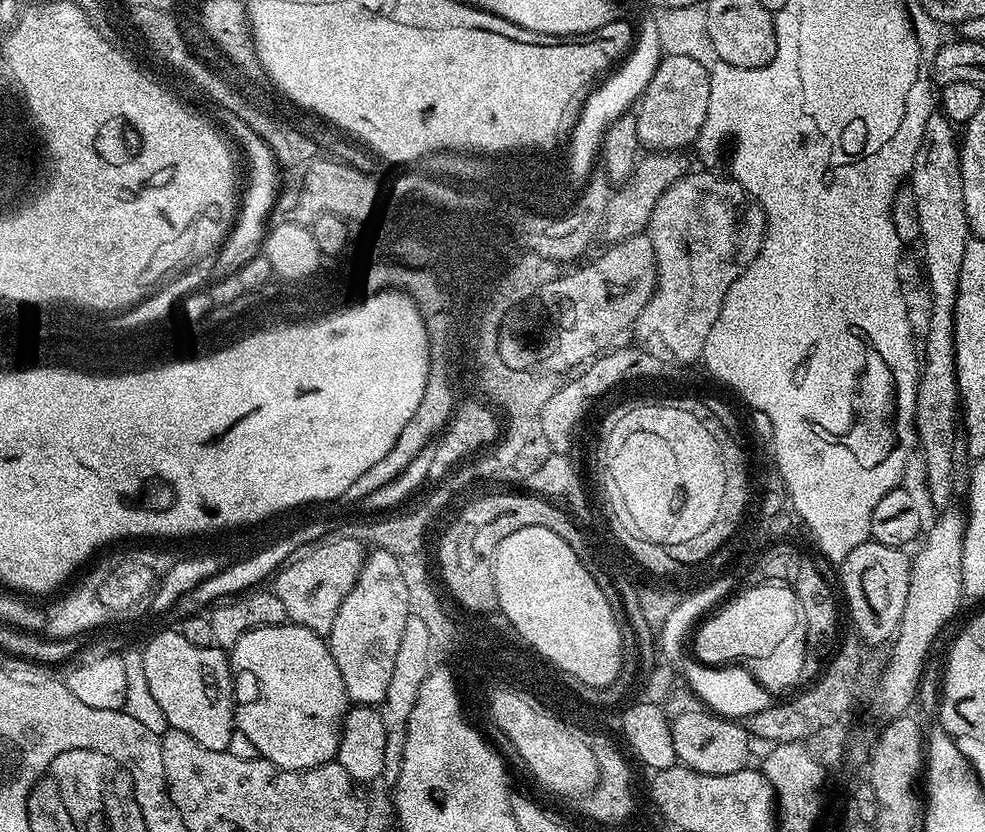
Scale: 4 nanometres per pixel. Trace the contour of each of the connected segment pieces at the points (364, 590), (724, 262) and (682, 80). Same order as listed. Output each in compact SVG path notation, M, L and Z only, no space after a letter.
M373 550L369 551L360 576L334 618L334 626L326 633L328 649L338 666L338 674L342 674L344 693L356 706L383 704L394 674L398 642L402 642L402 630L410 615L399 563L399 558L390 552L377 555Z
M689 171L681 176L680 179L675 180L662 194L662 198L658 198L658 202L648 219L646 235L650 238L650 242L656 251L656 288L652 291L650 300L646 302L646 306L642 306L642 310L636 318L634 333L636 332L637 340L635 343L643 346L649 353L675 363L695 365L703 357L706 337L710 335L710 329L714 326L714 321L718 319L718 310L722 310L722 302L726 298L726 290L730 290L730 286L734 286L736 279L744 273L746 266L750 266L750 262L754 262L754 258L760 252L760 247L764 241L764 211L739 182L729 178L727 175L724 175L724 177L715 176L712 172L691 172Z
M665 55L634 108L641 149L677 153L687 144L695 145L709 103L710 74L706 66L694 58Z

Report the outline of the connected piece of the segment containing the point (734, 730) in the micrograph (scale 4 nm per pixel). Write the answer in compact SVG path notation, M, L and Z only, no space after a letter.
M711 710L684 712L671 721L672 737L677 761L683 767L693 768L702 774L734 774L749 763L750 737L743 723L727 716L717 716Z

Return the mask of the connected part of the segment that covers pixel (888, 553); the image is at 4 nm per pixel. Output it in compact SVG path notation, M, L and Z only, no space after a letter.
M869 538L854 546L854 550L850 550L850 554L839 561L838 568L839 591L842 593L843 603L844 600L848 603L848 612L856 627L855 635L865 645L887 645L895 637L902 622L902 610L906 610L906 594L910 594L912 562L909 553L903 548L882 546L882 542Z

